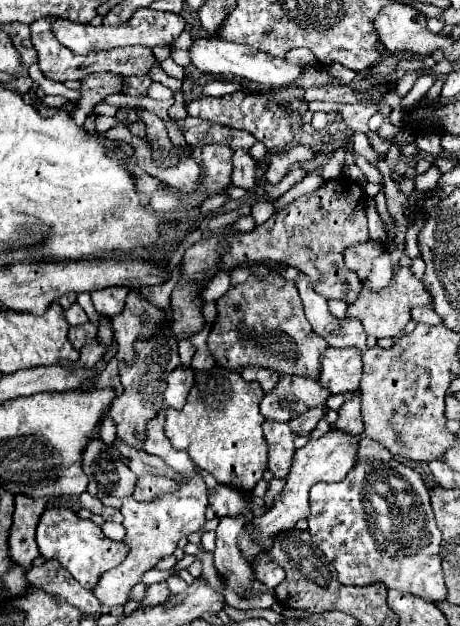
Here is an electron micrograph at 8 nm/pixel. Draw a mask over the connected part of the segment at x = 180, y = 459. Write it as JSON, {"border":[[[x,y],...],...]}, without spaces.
{"border":[[[179,366],[169,378],[167,378],[167,390],[165,390],[165,406],[161,408],[159,416],[147,424],[147,440],[145,440],[145,450],[155,450],[155,456],[163,458],[173,470],[181,472],[183,476],[189,478],[185,486],[181,486],[173,494],[163,494],[153,502],[137,502],[131,496],[123,498],[123,526],[127,530],[125,542],[131,546],[127,558],[113,570],[105,572],[95,586],[93,594],[99,598],[99,602],[107,608],[117,608],[125,606],[129,602],[131,588],[141,582],[141,576],[147,570],[153,570],[157,562],[165,556],[171,556],[177,548],[179,538],[189,536],[191,532],[197,532],[205,524],[205,508],[207,508],[207,486],[199,474],[193,472],[193,460],[189,458],[187,452],[171,448],[167,436],[163,434],[163,422],[165,422],[165,410],[169,406],[183,406],[187,400],[187,394],[191,390],[191,384],[195,382],[195,370],[191,366]]]}

